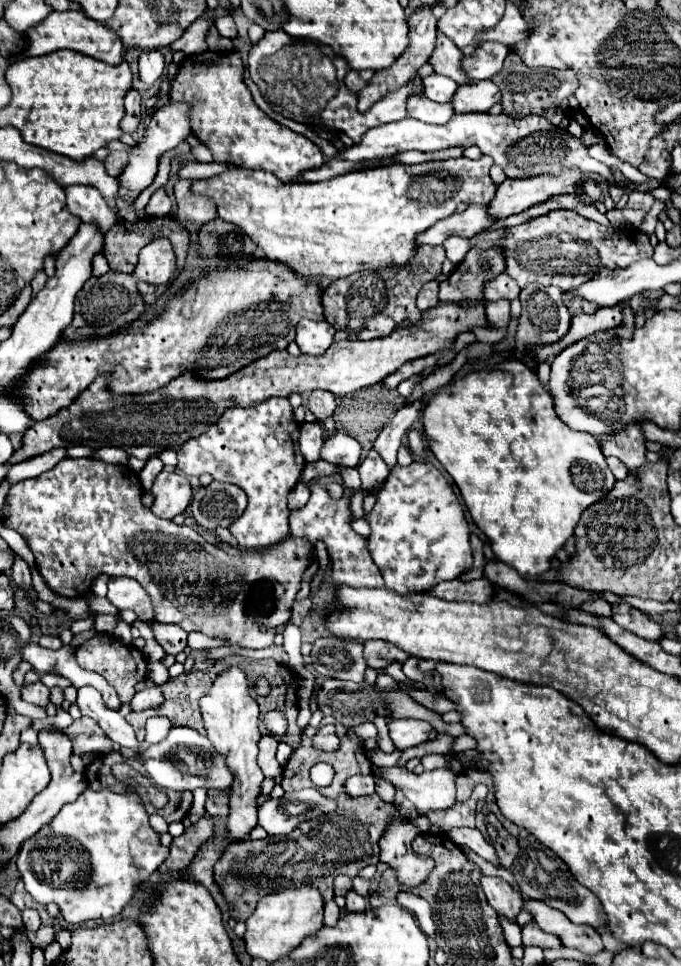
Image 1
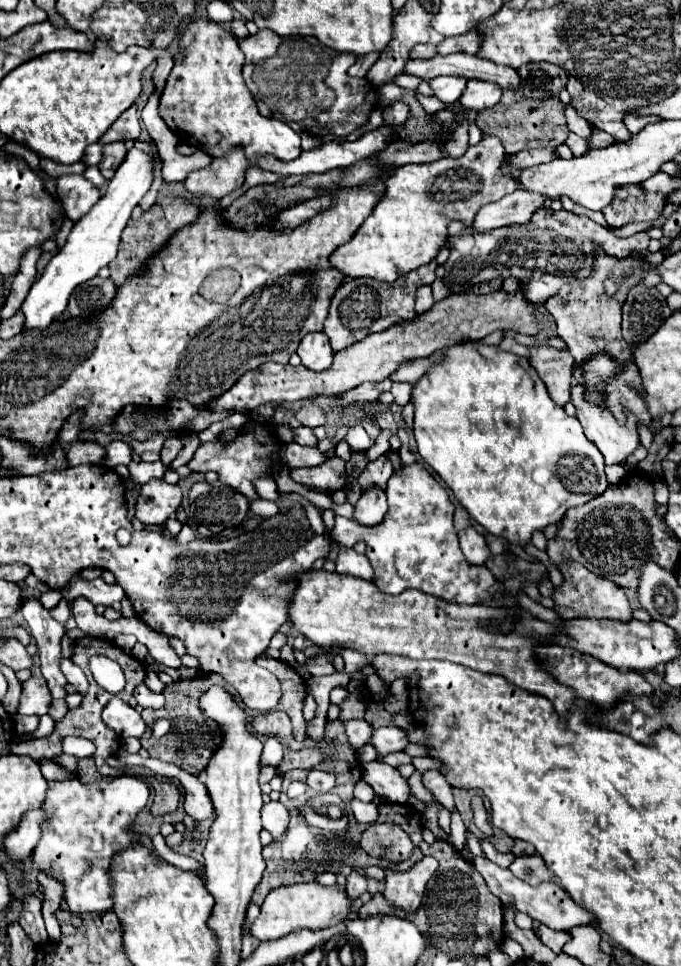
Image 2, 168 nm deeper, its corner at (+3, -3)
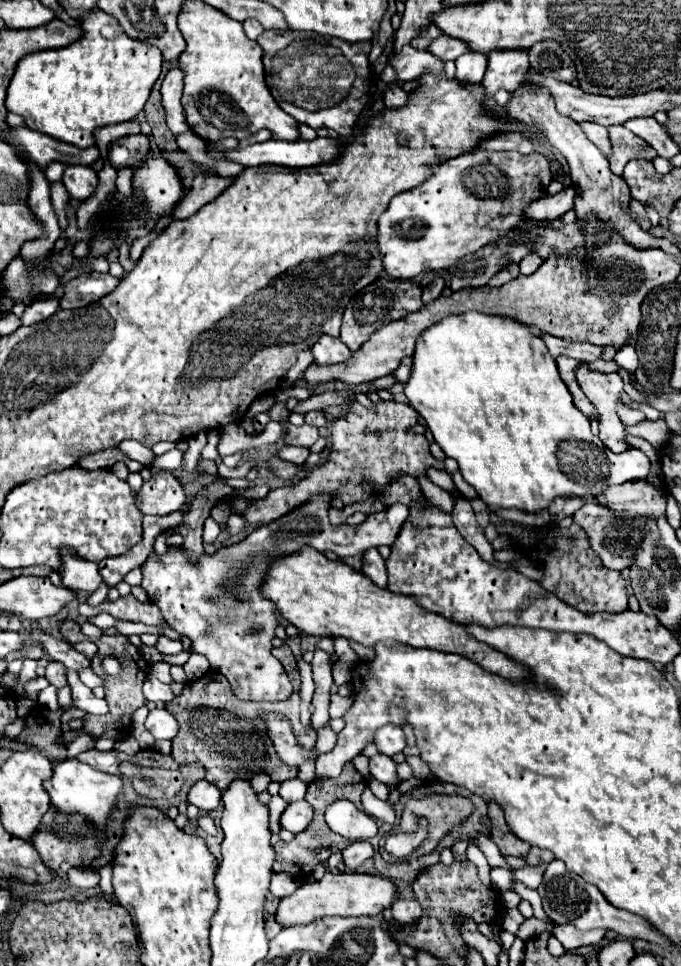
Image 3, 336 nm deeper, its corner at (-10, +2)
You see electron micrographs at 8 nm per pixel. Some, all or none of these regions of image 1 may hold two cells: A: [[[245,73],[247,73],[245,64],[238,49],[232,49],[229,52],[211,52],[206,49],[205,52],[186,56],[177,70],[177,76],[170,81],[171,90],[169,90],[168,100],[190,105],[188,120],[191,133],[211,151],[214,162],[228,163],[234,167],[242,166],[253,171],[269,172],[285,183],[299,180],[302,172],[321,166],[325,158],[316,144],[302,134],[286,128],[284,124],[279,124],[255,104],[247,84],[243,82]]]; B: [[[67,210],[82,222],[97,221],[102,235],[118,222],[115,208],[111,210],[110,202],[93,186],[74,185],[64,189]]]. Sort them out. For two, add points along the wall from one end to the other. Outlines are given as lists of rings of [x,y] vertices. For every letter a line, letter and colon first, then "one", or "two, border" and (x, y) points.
A: one
B: one

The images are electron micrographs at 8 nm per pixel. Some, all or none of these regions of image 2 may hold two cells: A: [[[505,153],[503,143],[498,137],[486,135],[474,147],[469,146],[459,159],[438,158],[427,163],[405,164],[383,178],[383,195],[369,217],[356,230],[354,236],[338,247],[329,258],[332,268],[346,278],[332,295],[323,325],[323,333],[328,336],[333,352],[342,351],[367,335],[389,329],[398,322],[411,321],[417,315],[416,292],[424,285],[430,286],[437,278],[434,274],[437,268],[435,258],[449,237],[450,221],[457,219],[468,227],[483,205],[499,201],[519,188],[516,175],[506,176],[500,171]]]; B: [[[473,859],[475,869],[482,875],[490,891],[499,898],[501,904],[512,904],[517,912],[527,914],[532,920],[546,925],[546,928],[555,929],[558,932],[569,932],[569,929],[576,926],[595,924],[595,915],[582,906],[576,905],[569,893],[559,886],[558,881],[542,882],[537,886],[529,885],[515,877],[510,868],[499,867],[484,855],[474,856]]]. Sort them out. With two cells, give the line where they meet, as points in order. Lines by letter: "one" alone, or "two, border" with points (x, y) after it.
A: two, border (434, 258), (388, 283), (369, 276), (346, 279)
B: one

